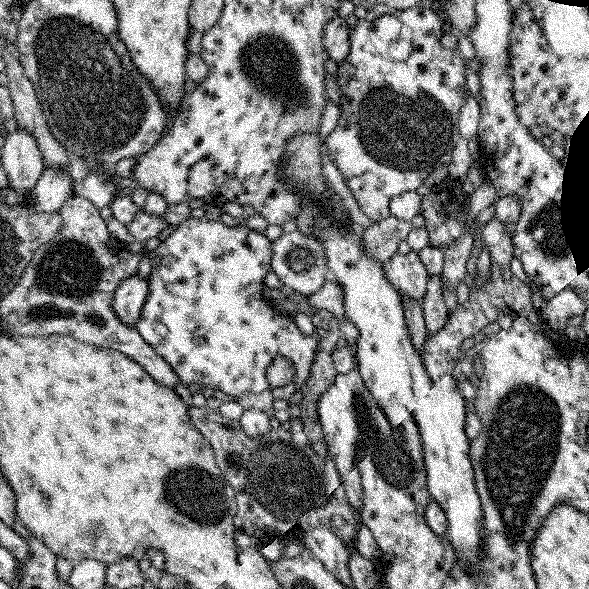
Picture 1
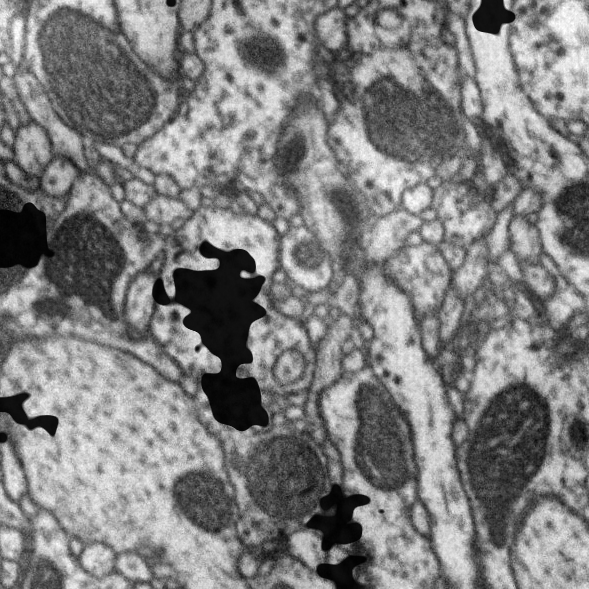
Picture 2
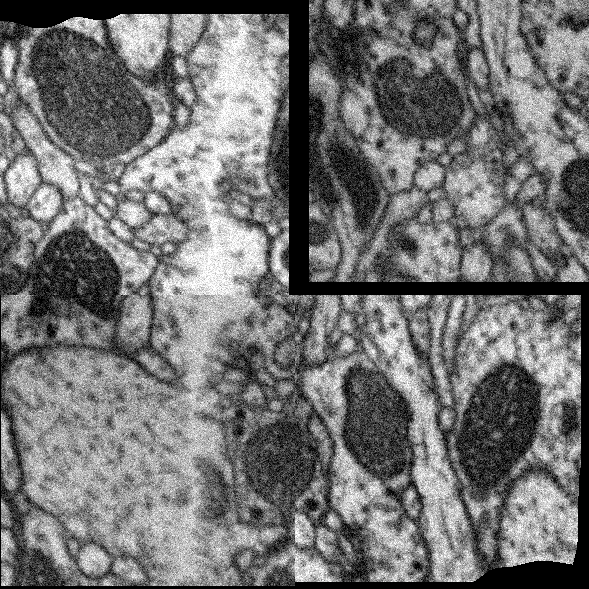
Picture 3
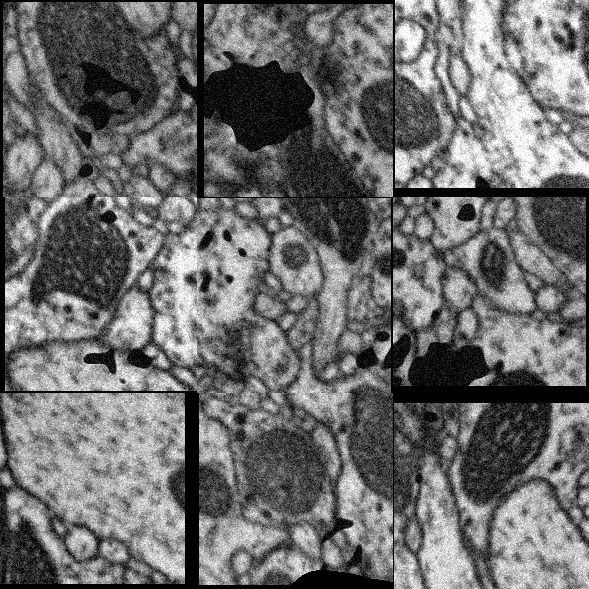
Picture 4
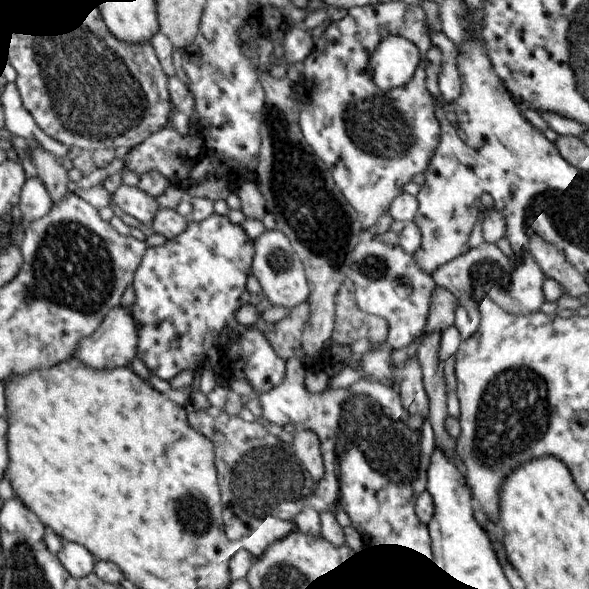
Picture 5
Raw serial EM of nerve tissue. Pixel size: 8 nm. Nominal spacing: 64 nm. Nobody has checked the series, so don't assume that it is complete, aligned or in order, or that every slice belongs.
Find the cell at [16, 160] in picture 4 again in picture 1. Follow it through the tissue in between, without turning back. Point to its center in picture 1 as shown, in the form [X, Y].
[20, 158]

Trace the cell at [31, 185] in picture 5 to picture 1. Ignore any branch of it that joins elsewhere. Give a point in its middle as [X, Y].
[54, 188]

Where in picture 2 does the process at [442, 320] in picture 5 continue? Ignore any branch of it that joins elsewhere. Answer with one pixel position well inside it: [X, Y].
[469, 278]

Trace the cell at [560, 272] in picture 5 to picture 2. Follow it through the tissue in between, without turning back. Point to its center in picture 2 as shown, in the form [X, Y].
[525, 239]

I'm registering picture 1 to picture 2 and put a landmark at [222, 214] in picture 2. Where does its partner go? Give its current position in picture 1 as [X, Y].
[207, 224]

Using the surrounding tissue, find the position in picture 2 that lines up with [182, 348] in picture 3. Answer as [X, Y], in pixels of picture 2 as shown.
[180, 343]

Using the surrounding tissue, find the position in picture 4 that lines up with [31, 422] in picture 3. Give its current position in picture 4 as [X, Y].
[16, 408]

